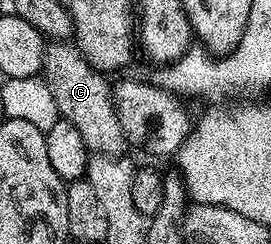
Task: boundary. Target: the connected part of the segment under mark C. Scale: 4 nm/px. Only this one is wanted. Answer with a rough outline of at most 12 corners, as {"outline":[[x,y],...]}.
{"outline":[[69,41],[41,75],[90,153],[126,154],[110,80]]}

